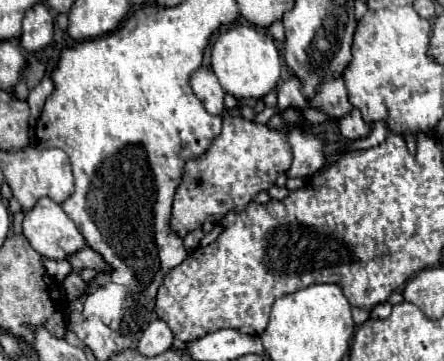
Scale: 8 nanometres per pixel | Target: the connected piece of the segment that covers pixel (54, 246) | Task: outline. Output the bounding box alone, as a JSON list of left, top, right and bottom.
[23,197,87,261]

